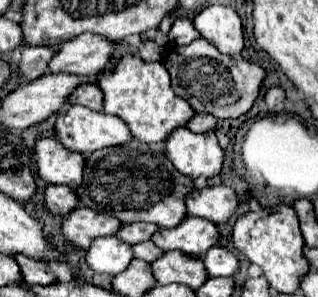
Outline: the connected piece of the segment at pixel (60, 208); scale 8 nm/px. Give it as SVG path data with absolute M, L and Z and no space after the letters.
M48 184L44 190L44 204L48 206L48 210L52 214L60 212L60 216L66 216L70 210L76 208L78 200L76 200L76 194L72 188Z

